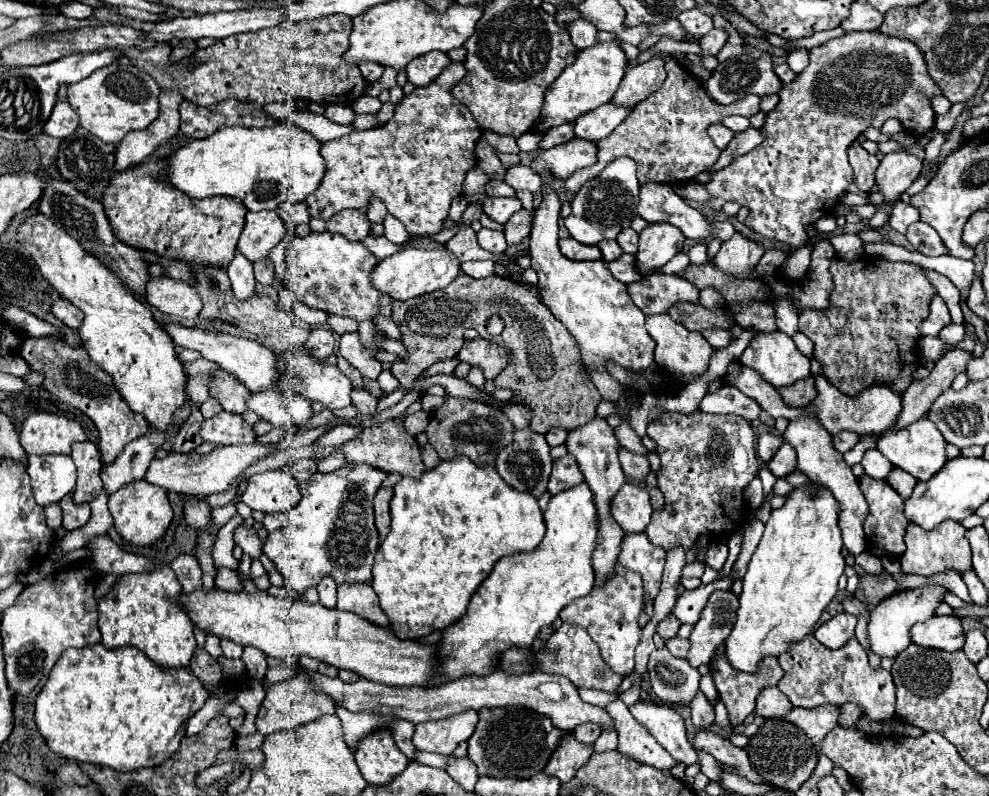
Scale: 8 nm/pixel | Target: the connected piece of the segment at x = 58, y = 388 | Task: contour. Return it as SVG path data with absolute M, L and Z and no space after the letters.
M26 336L18 348L18 356L22 356L28 362L32 372L40 372L44 376L42 386L52 396L82 410L86 416L94 420L100 434L98 448L102 452L102 462L114 462L114 458L122 452L122 448L128 442L144 436L150 430L142 416L130 412L128 404L124 404L124 400L118 396L112 378L90 360L88 352L82 346L70 346L66 340Z

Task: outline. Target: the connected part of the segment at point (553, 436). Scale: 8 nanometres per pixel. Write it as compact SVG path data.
M552 428L548 434L546 434L546 442L548 442L548 446L558 446L558 444L564 444L566 442L566 436L568 436L568 432L566 430L560 430L560 428Z

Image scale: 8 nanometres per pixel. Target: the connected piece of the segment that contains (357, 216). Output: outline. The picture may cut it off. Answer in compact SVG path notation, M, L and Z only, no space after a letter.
M342 210L328 220L328 230L352 242L362 242L370 234L370 220L362 210Z

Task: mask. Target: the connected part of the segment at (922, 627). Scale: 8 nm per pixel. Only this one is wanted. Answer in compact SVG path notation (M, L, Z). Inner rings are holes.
M932 616L928 622L914 624L910 628L910 638L914 644L936 650L962 650L964 632L960 618L956 616Z

